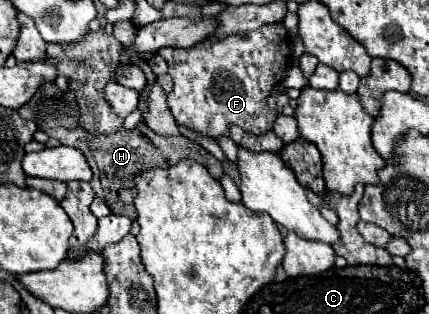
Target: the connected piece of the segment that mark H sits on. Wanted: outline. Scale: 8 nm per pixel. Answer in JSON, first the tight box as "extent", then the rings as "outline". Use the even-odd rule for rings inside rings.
{"extent":[88,121,224,219],"outline":[[[140,121],[134,129],[124,129],[110,133],[110,135],[90,135],[88,137],[88,145],[90,145],[90,153],[100,169],[100,181],[102,181],[102,189],[104,189],[104,199],[110,207],[110,211],[114,215],[126,215],[130,219],[136,219],[136,209],[134,209],[134,175],[146,169],[154,169],[154,167],[172,167],[176,165],[180,159],[192,159],[200,165],[204,165],[208,169],[208,173],[214,179],[220,179],[224,175],[222,163],[210,155],[202,145],[186,139],[186,137],[162,137],[156,135],[154,131],[150,131],[144,121]]]}

